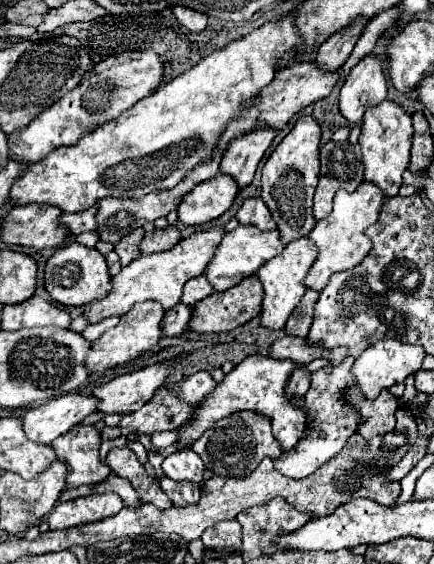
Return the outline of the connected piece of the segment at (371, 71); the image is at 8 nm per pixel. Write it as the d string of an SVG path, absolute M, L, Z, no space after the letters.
M368 54L348 74L340 90L340 112L348 118L348 122L362 122L368 106L376 106L386 100L386 78L382 64L384 58Z

